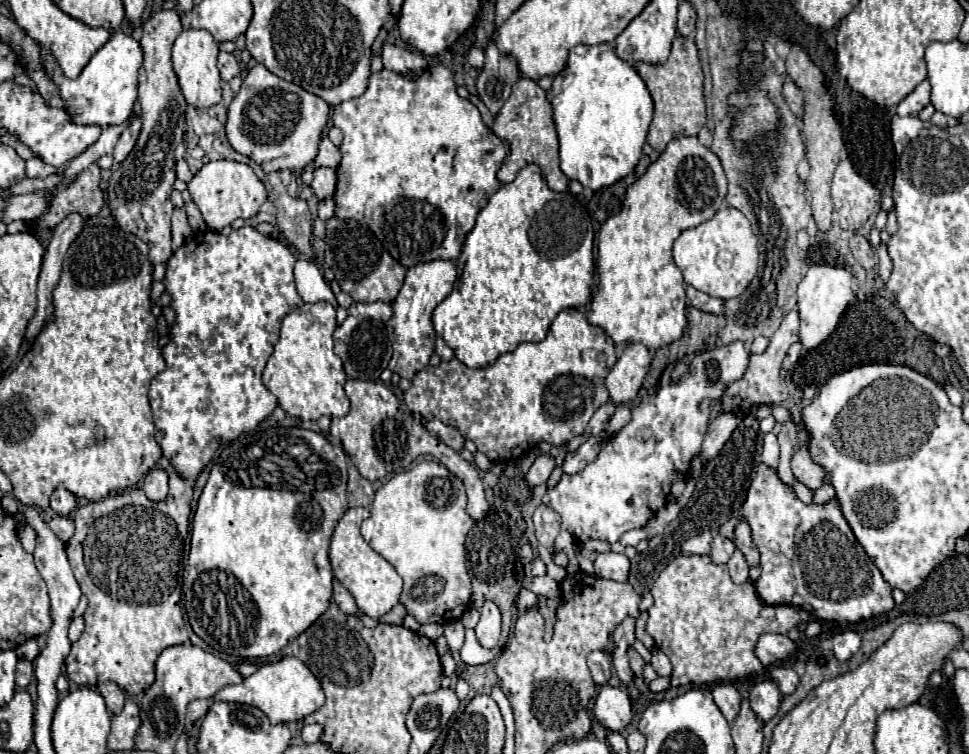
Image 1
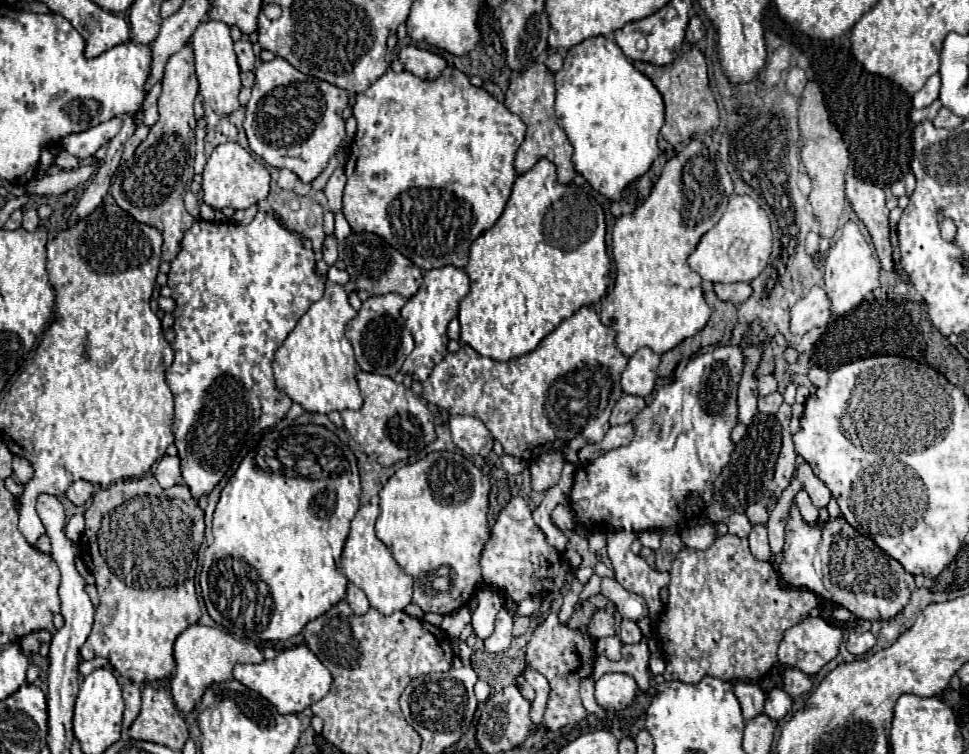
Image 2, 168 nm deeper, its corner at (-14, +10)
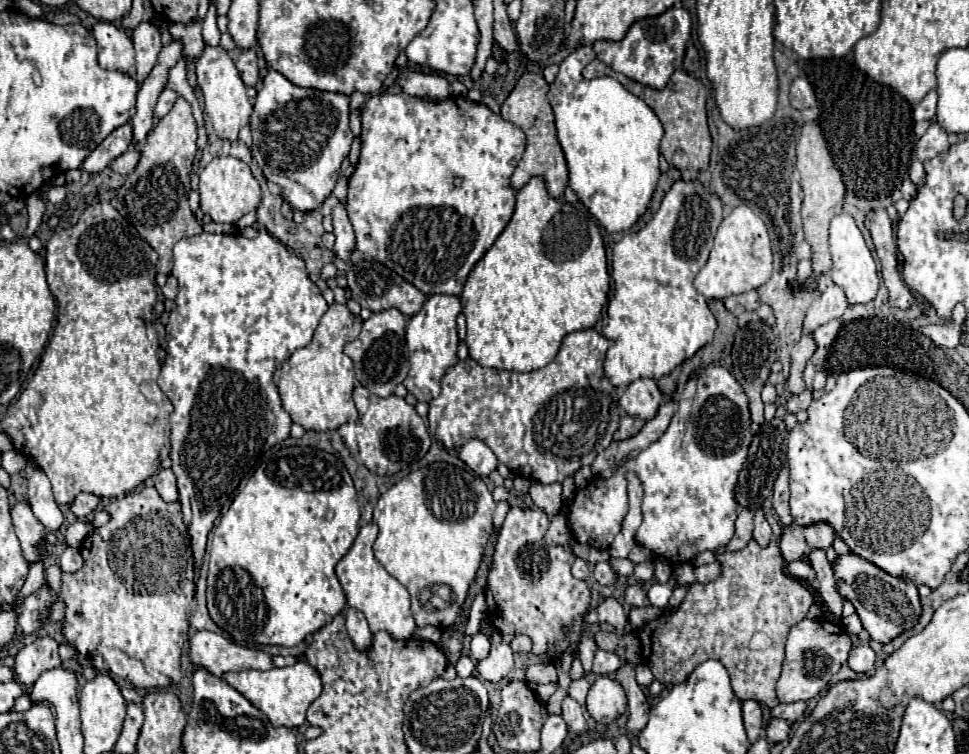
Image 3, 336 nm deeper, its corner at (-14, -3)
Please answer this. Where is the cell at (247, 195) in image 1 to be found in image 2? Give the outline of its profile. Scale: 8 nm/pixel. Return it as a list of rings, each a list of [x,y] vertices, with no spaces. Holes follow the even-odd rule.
[[[226,142],[214,148],[210,154],[204,172],[202,172],[202,190],[204,202],[212,208],[234,208],[244,210],[254,206],[258,200],[264,200],[270,192],[270,174],[268,170],[254,160],[254,156],[244,150],[238,142]]]

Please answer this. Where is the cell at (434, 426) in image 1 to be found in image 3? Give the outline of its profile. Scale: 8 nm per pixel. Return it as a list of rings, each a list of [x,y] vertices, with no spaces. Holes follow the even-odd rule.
[[[470,439],[458,447],[458,457],[480,477],[486,477],[490,471],[496,469],[498,459],[490,451],[490,447],[480,439]]]

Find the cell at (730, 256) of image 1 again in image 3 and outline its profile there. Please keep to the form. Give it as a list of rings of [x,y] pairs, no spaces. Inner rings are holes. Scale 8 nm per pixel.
[[[740,205],[720,223],[708,263],[696,275],[694,287],[706,299],[726,299],[730,295],[740,295],[758,289],[770,279],[771,275],[772,249],[768,229],[764,221],[750,207]]]

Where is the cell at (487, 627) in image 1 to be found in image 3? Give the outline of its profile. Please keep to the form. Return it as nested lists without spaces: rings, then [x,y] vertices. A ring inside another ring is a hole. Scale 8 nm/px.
[[[494,629],[492,631],[492,651],[490,651],[490,657],[486,657],[484,661],[478,663],[478,673],[482,679],[486,681],[500,681],[504,679],[510,669],[514,667],[514,655],[512,655],[512,649],[508,643],[502,641],[502,635]]]

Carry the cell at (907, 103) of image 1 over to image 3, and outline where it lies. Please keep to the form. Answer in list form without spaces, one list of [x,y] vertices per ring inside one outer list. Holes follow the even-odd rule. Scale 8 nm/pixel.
[[[930,91],[930,93],[914,107],[914,119],[916,119],[916,121],[934,119],[934,115],[936,115],[936,101],[938,101],[938,93],[936,93],[936,91]]]

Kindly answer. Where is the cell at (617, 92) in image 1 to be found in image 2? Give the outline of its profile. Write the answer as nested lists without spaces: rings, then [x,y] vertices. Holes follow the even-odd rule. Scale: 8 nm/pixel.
[[[606,36],[572,46],[554,80],[556,122],[572,142],[576,172],[602,196],[618,202],[622,190],[646,174],[660,154],[658,134],[664,124],[660,92]]]

